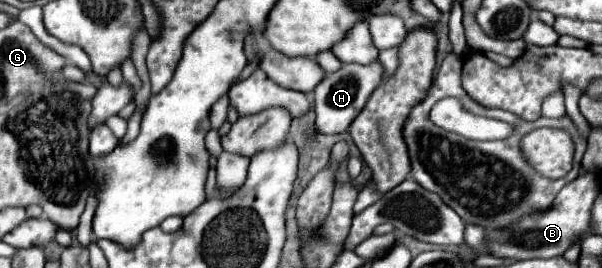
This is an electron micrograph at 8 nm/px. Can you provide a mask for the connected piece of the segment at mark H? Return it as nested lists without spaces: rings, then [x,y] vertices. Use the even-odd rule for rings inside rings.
[[[379,61],[371,65],[343,65],[337,73],[327,75],[313,91],[313,109],[315,109],[315,131],[323,135],[337,135],[349,129],[353,119],[361,113],[367,103],[367,97],[383,81],[383,67]]]

